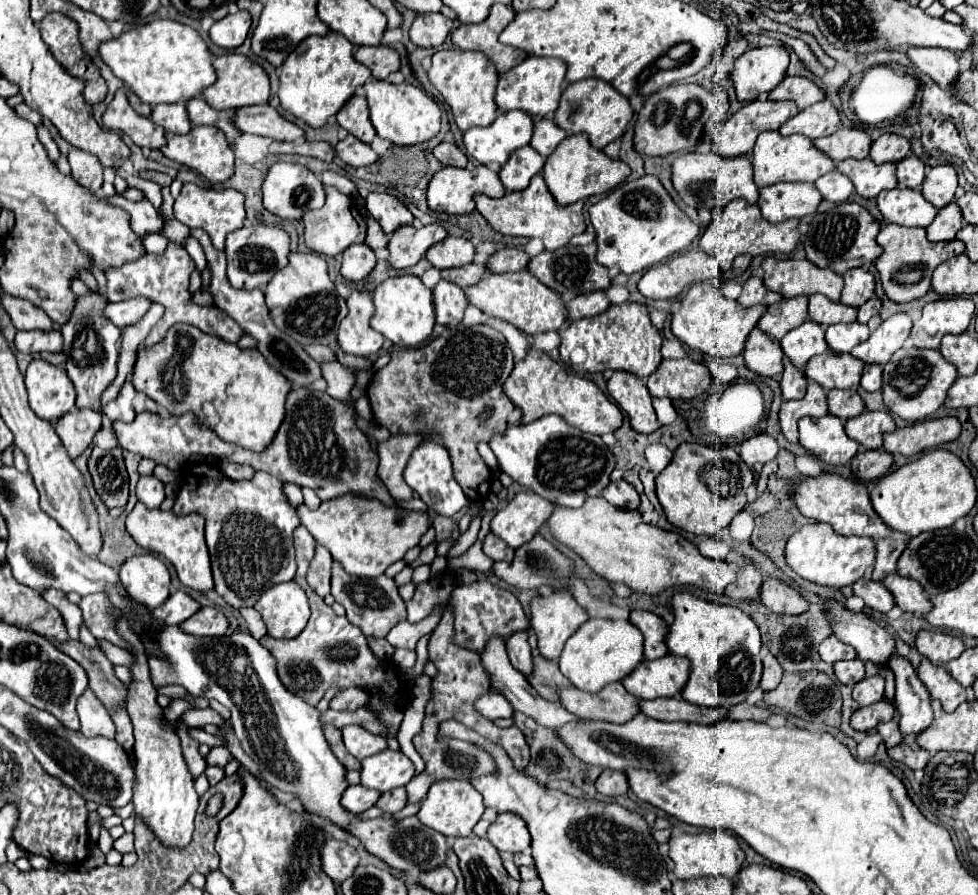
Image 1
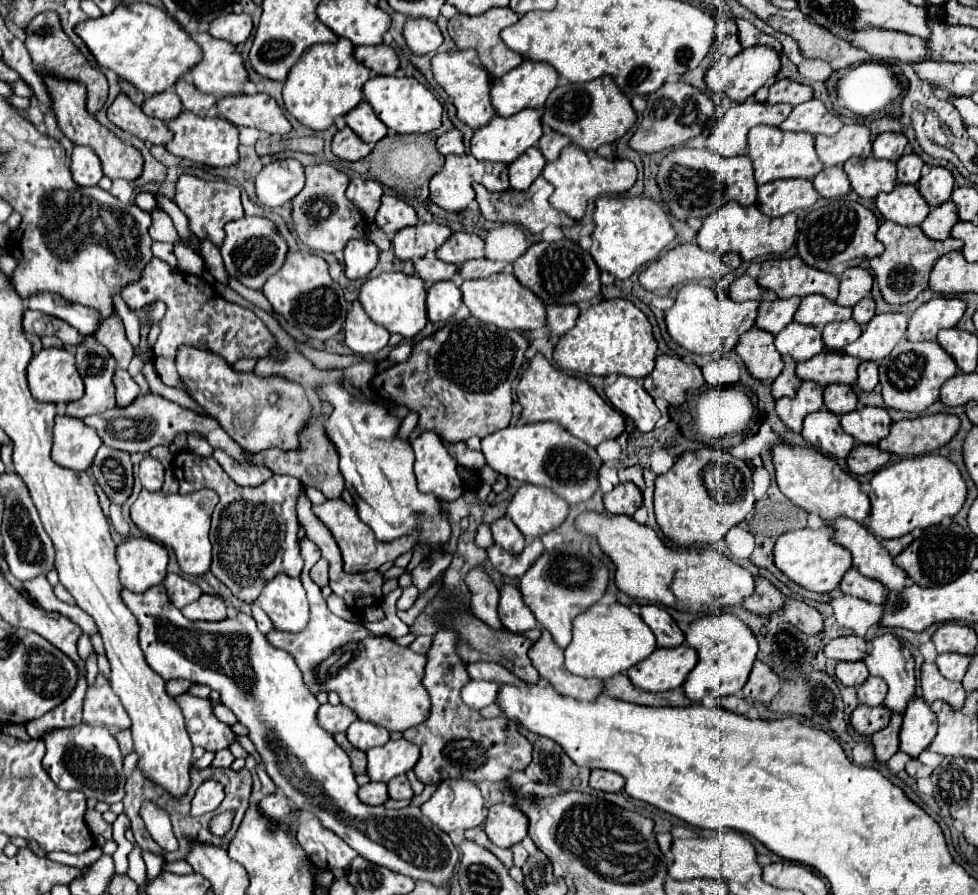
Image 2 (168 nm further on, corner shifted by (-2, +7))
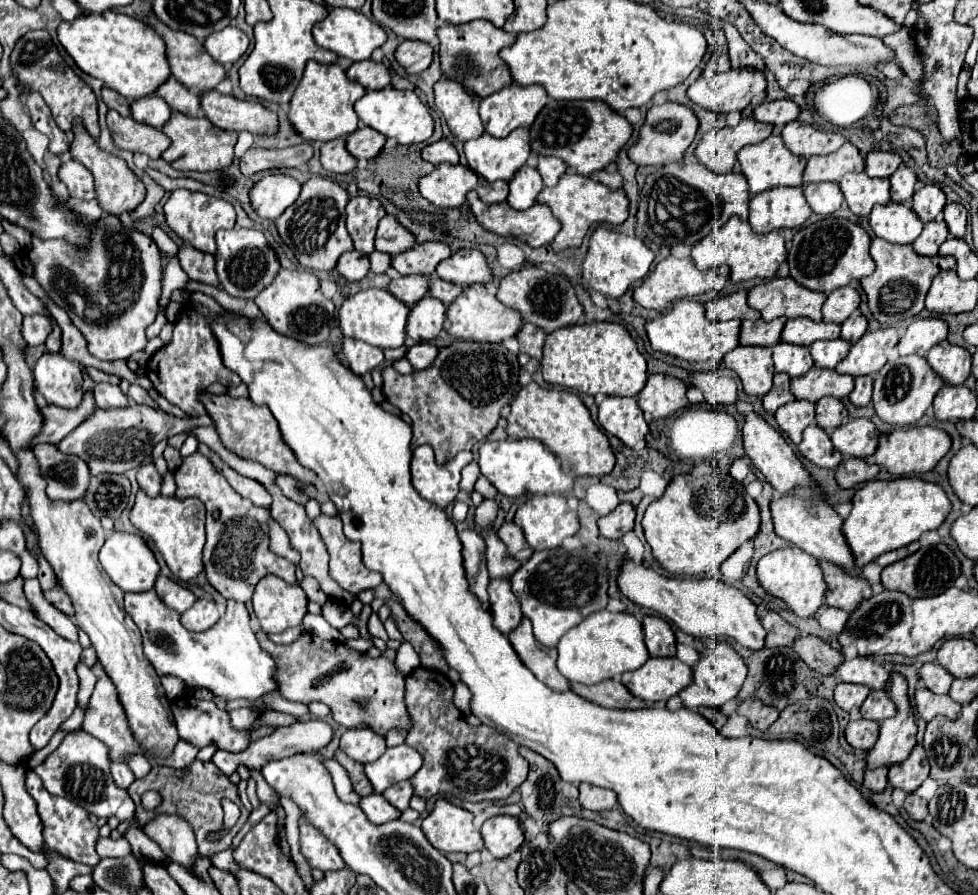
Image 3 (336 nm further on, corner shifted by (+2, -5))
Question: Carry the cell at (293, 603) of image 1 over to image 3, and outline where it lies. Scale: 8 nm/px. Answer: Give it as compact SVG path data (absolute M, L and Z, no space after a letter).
M277 576L259 580L253 594L253 610L267 634L299 626L307 612L307 596L299 584L285 584Z

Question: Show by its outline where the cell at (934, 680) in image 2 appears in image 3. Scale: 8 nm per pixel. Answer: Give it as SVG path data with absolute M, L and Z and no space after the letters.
M919 688L915 692L915 708L925 722L929 722L931 718L935 718L939 714L947 716L951 720L957 720L961 714L961 704L951 700L951 696L933 694L927 688Z

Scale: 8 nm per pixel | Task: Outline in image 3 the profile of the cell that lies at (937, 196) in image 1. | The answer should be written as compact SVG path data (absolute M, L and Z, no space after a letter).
M929 184L929 186L923 186L919 192L913 194L913 212L919 216L919 220L925 224L925 222L931 222L937 218L937 214L943 210L945 206L945 194L943 190L937 186L937 184Z

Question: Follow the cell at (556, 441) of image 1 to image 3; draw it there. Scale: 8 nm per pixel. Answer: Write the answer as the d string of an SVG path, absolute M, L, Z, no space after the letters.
M507 438L503 442L483 442L479 446L479 468L481 474L497 488L499 494L517 498L533 494L563 494L573 486L573 476L561 472L559 460L547 452L539 440L515 440Z

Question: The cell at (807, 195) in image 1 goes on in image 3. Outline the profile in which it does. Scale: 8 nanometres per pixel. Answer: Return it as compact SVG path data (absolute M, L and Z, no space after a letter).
M773 186L749 198L749 224L757 234L777 228L799 228L811 216L811 212L813 210L809 208L801 186Z

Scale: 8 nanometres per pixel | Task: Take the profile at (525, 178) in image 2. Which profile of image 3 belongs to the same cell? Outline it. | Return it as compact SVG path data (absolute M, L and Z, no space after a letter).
M525 166L509 182L507 202L515 210L527 210L537 202L537 194L541 190L543 190L543 182L541 182L539 172L535 168L531 168L531 166Z

